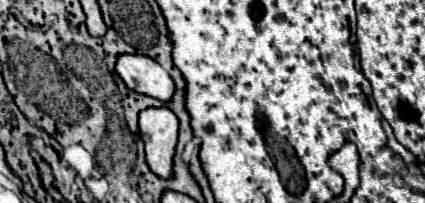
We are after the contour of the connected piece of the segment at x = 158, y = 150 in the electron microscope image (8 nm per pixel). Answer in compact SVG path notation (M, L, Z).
M167 107L139 113L139 127L145 141L147 165L161 179L173 177L173 155L179 135L179 119Z

